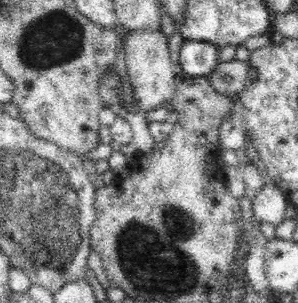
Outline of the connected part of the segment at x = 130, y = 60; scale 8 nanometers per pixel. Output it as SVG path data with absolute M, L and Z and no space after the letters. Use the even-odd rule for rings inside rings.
M161 29L131 30L124 41L125 63L128 76L135 88L135 100L139 102L144 115L152 110L165 107L175 91L175 64L171 60L168 39Z

